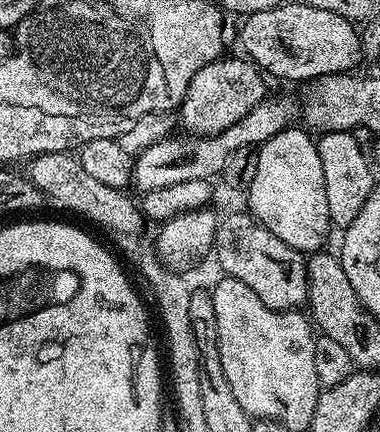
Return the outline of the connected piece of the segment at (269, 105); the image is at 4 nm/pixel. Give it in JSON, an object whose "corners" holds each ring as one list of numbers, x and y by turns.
{"corners":[[282,94,279,98,267,96,262,99,244,120,232,124,232,128,224,128,219,134,191,134,189,132,175,132,169,138,152,144,152,148,144,148,142,154,134,160,133,189,138,189,139,195,152,192,156,188,168,188,168,184,181,184,183,180,213,179,221,175,224,164,232,157,232,152,245,146,259,147,262,143,272,140,276,132,291,129,294,121,299,121,300,104,298,100]]}

